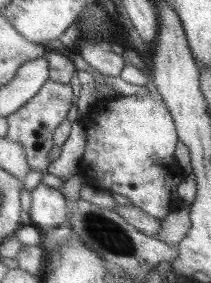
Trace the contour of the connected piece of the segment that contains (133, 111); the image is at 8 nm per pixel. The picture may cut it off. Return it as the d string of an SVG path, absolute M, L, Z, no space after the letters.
M125 46L122 59L125 63L143 71L146 78L144 83L146 92L142 95L99 98L91 105L90 113L83 120L79 120L86 133L87 142L78 169L81 170L84 179L89 179L98 189L107 189L111 194L123 195L145 214L163 220L167 213L182 204L176 189L186 174L175 161L174 149L178 137L169 110L153 83L152 70L146 68L145 61L142 61L139 54L129 46Z

